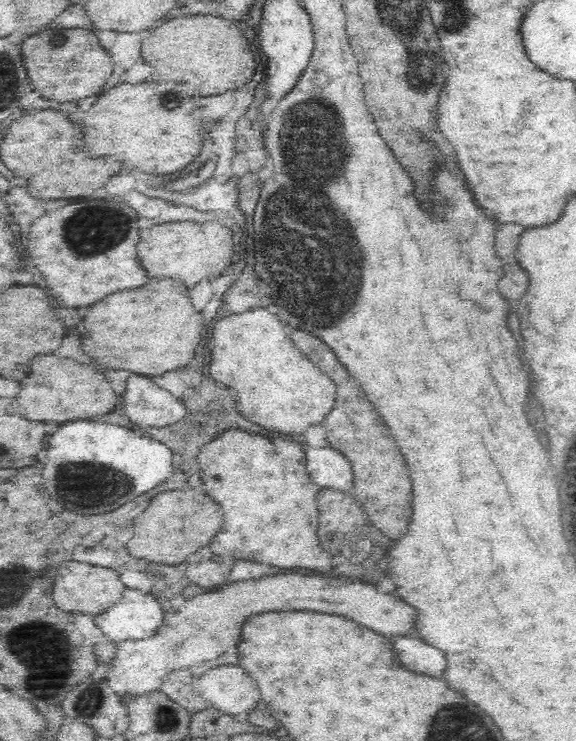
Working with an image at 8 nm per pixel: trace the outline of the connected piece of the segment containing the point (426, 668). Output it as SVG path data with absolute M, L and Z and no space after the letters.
M415 633L404 636L394 636L394 652L404 668L428 676L442 677L446 660L444 652L422 642Z

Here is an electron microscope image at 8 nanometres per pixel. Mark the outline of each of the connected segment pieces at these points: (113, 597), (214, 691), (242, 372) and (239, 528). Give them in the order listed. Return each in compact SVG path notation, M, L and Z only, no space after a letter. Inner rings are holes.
M62 562L58 566L58 574L54 580L54 594L52 594L58 608L66 612L86 612L86 614L100 614L108 610L112 604L116 604L122 596L126 586L120 582L120 576L114 572L114 568L103 568L84 564L84 562Z
M240 666L212 668L200 678L199 696L204 696L214 708L227 715L242 714L256 708L260 690Z
M266 308L248 310L244 314L222 318L212 330L214 348L211 350L209 373L221 389L229 392L225 401L234 405L240 415L248 421L280 434L304 434L308 426L320 424L326 418L326 414L334 408L337 386L292 344L292 340L288 338L290 335L286 332L285 324Z
M226 429L207 442L196 457L201 478L204 478L204 490L212 496L224 510L224 526L210 541L213 554L223 560L251 560L262 562L269 569L277 570L316 570L326 574L332 570L332 556L322 550L318 542L319 512L316 506L319 488L312 484L306 473L305 451L301 444L282 438L264 438L261 434L248 434L240 429Z

